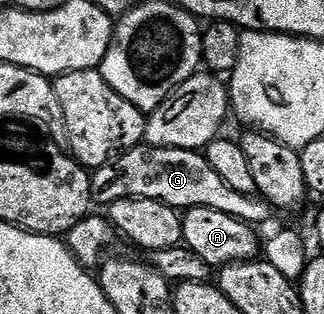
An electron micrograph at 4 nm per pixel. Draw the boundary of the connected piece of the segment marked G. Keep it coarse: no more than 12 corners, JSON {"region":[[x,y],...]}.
{"region":[[140,143],[91,173],[96,206],[157,199],[259,227],[273,206],[233,191],[197,149]]}

